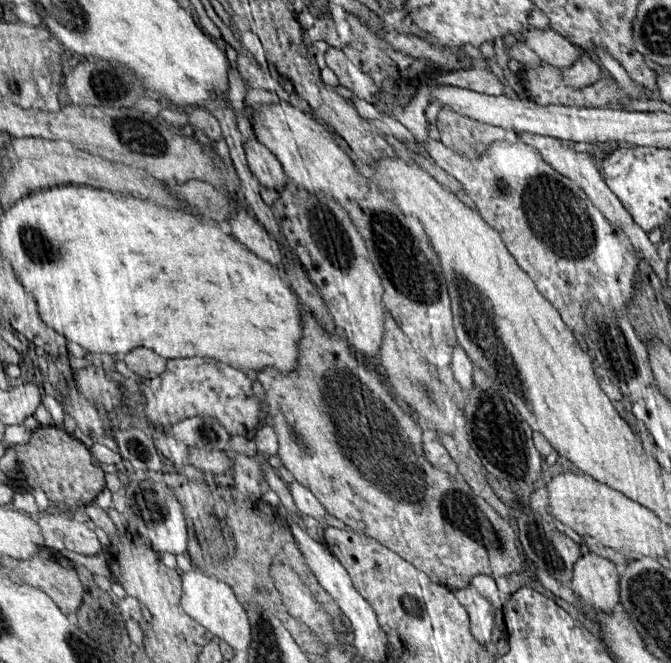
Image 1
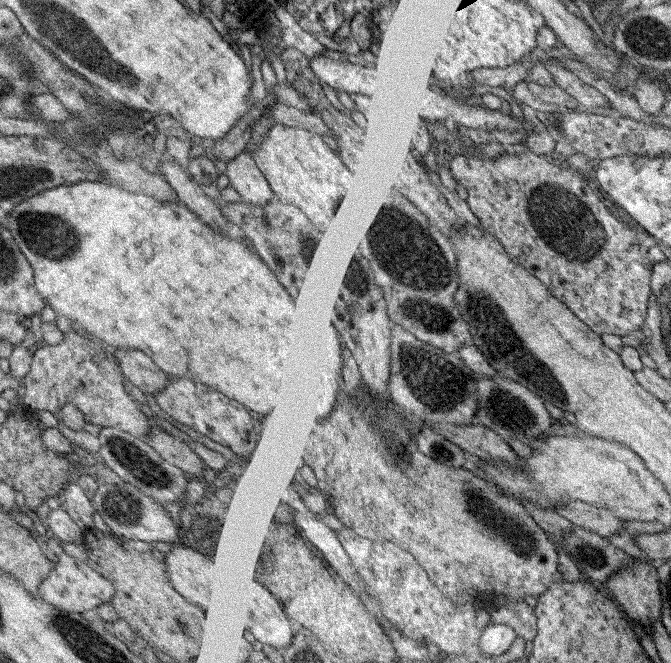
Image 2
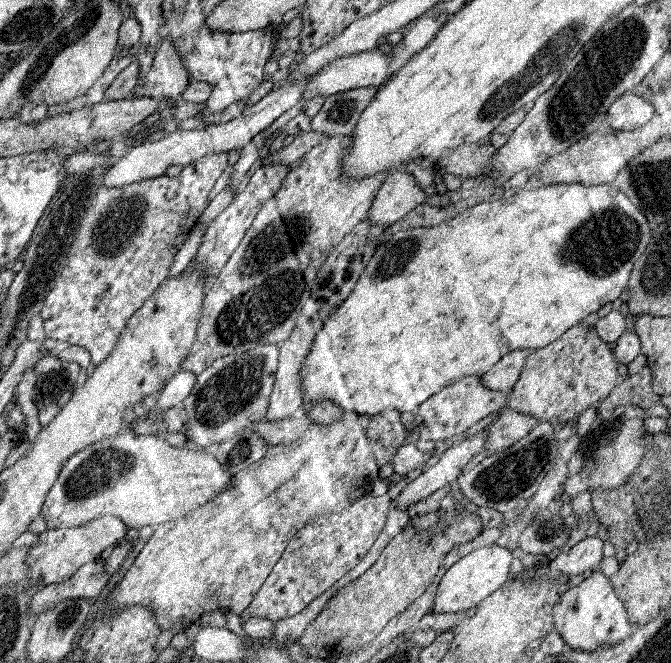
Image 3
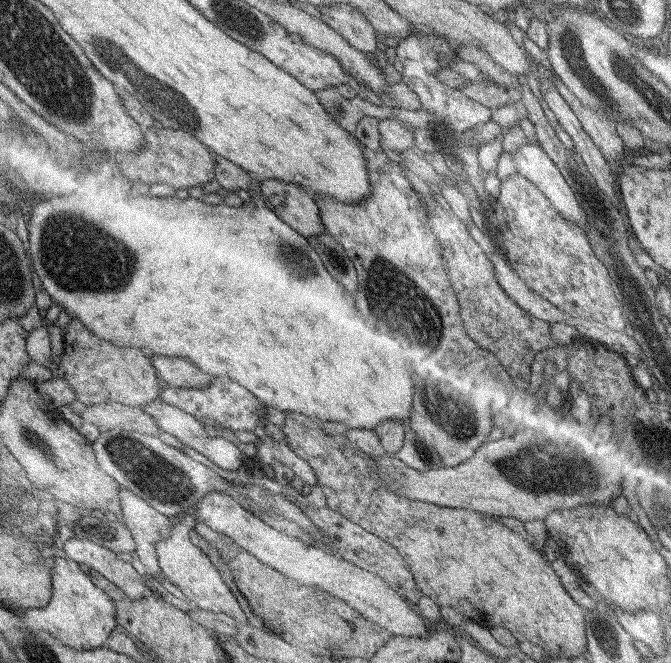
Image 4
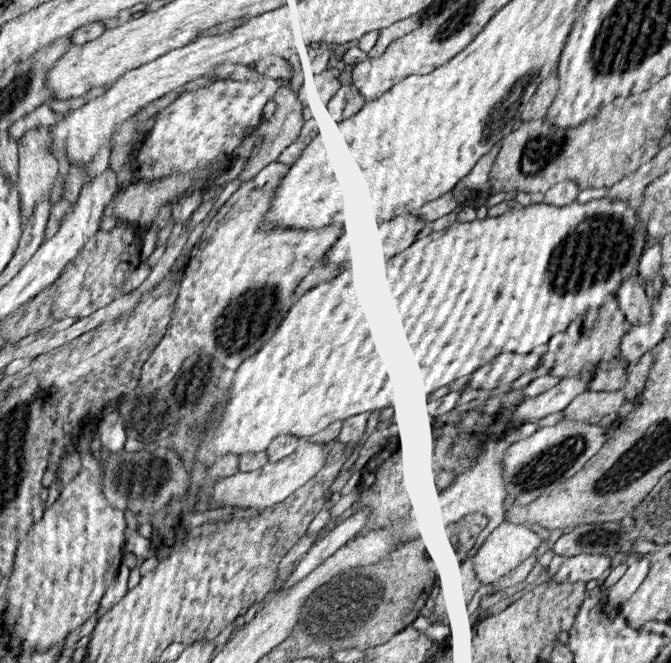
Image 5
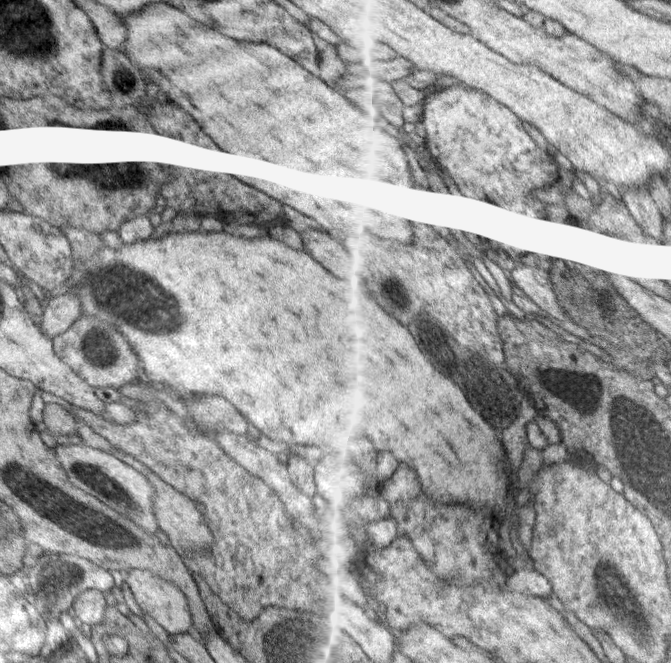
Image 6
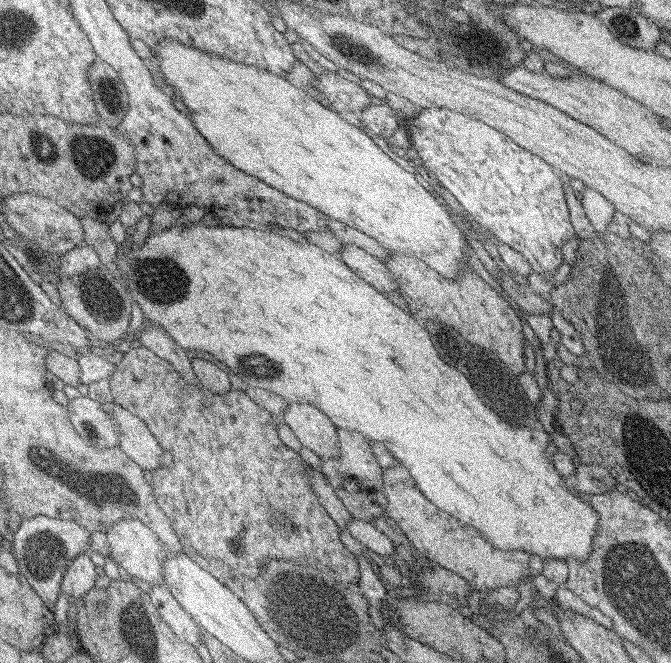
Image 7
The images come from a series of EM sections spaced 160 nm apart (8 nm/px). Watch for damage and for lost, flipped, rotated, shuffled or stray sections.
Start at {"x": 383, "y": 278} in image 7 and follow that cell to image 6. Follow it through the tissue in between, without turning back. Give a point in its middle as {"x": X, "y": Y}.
{"x": 330, "y": 252}

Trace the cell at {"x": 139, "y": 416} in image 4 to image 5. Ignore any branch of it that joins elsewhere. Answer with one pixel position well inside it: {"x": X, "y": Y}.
{"x": 589, "y": 406}

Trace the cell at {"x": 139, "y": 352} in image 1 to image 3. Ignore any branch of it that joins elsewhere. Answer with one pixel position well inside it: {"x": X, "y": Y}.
{"x": 503, "y": 376}

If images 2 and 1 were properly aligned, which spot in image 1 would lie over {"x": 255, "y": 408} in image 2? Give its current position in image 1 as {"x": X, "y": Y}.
{"x": 253, "y": 384}

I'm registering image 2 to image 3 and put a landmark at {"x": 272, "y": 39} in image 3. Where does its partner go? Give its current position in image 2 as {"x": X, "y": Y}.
{"x": 369, "y": 29}

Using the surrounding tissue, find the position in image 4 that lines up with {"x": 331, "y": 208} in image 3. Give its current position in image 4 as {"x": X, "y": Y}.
{"x": 343, "y": 201}

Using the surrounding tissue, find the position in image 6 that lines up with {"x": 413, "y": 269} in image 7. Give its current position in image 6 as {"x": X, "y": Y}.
{"x": 388, "y": 255}

